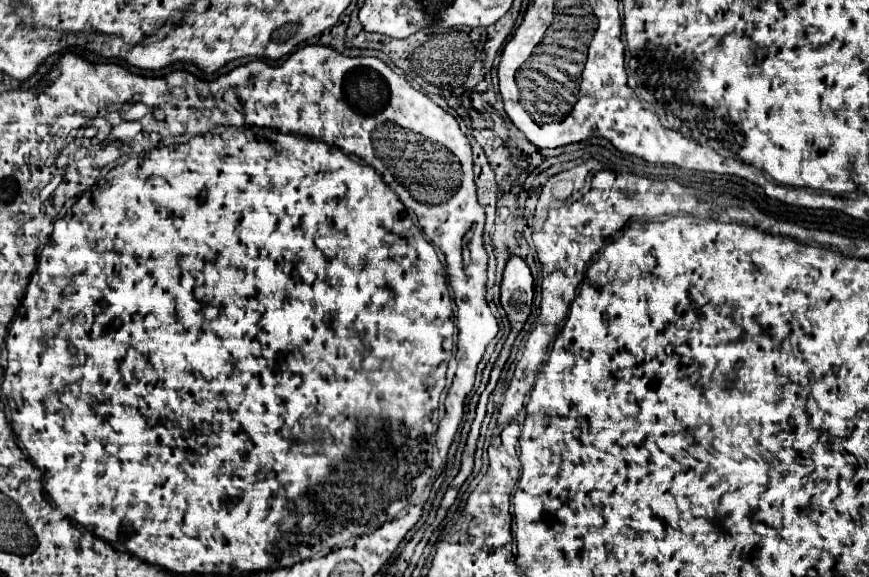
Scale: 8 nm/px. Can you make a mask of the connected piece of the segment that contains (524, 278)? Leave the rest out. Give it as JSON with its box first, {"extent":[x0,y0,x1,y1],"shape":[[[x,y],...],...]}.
{"extent":[500,256,534,344],"shape":[[[510,256],[500,284],[500,302],[512,326],[508,344],[518,336],[518,332],[526,322],[532,308],[532,296],[534,296],[534,280],[528,264],[520,256]]]}

